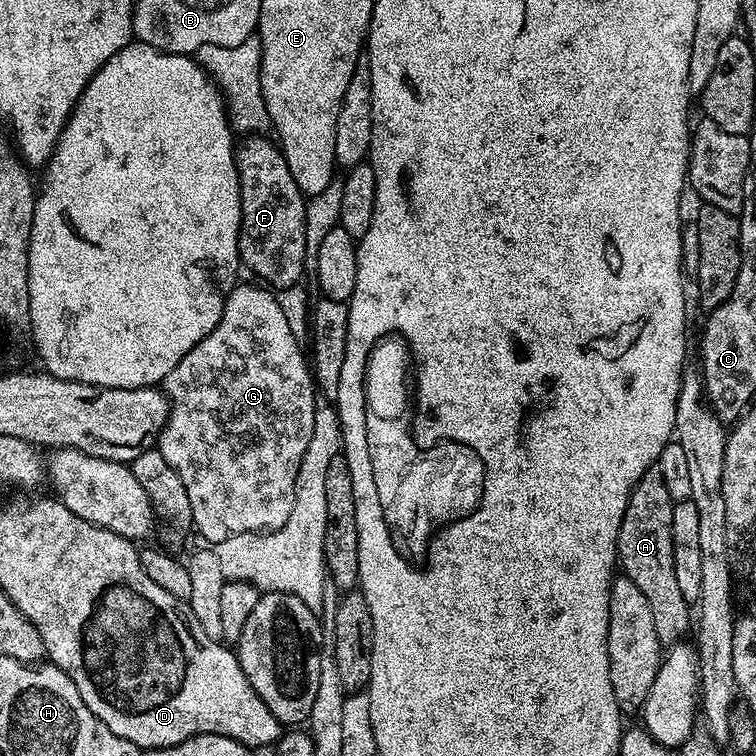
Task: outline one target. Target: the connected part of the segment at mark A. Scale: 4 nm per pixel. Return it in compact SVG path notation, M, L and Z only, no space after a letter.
M659 467L648 468L632 488L616 539L619 567L623 575L628 576L638 590L642 590L646 602L650 602L650 614L654 614L654 626L662 638L680 636L687 630L690 608L690 601L682 598L682 590L678 590L678 578L674 578L673 503L670 490L666 490L666 482L662 482Z

